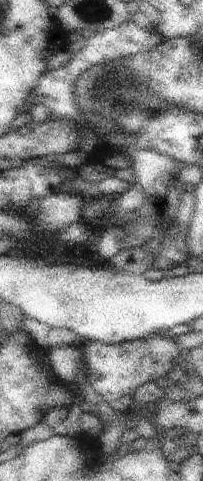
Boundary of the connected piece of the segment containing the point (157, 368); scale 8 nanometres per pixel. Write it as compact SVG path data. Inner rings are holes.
M154 334L144 340L130 340L122 344L104 344L104 342L90 342L80 346L82 350L82 364L88 370L88 382L92 390L116 412L130 412L134 402L134 390L146 382L156 382L158 378L166 378L172 368L172 358L184 354L178 342L166 338L166 334Z

